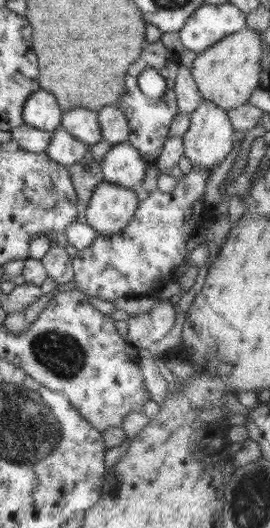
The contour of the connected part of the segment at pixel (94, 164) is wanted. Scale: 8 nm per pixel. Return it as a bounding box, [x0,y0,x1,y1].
[65,151,105,207]

